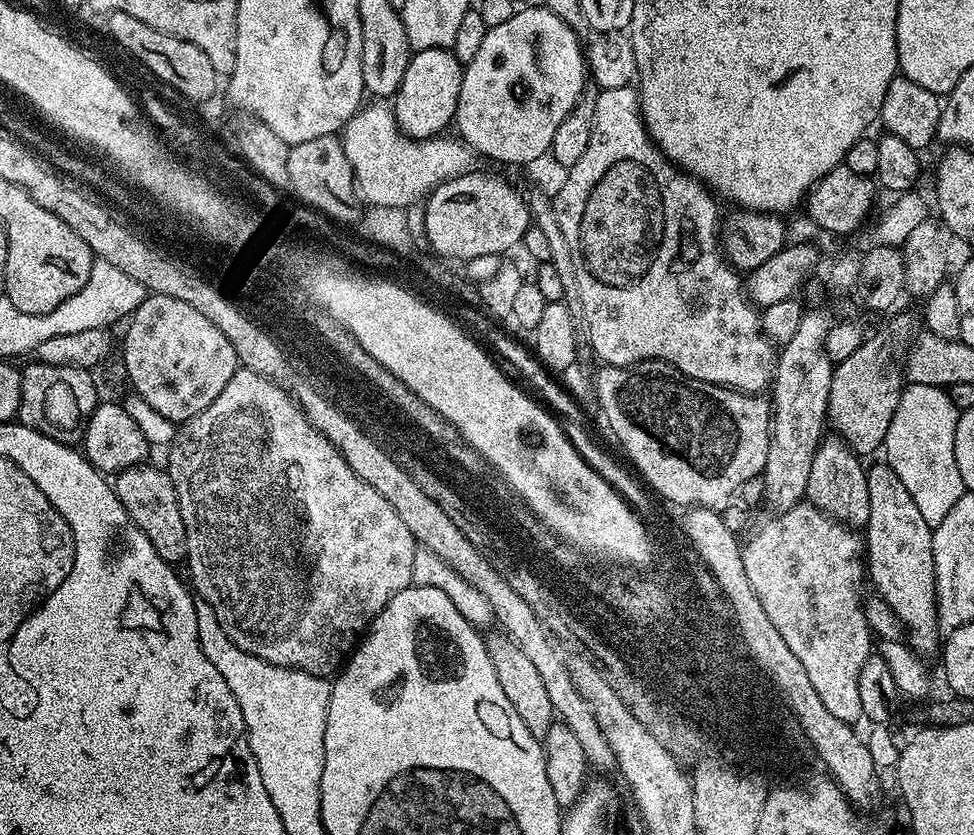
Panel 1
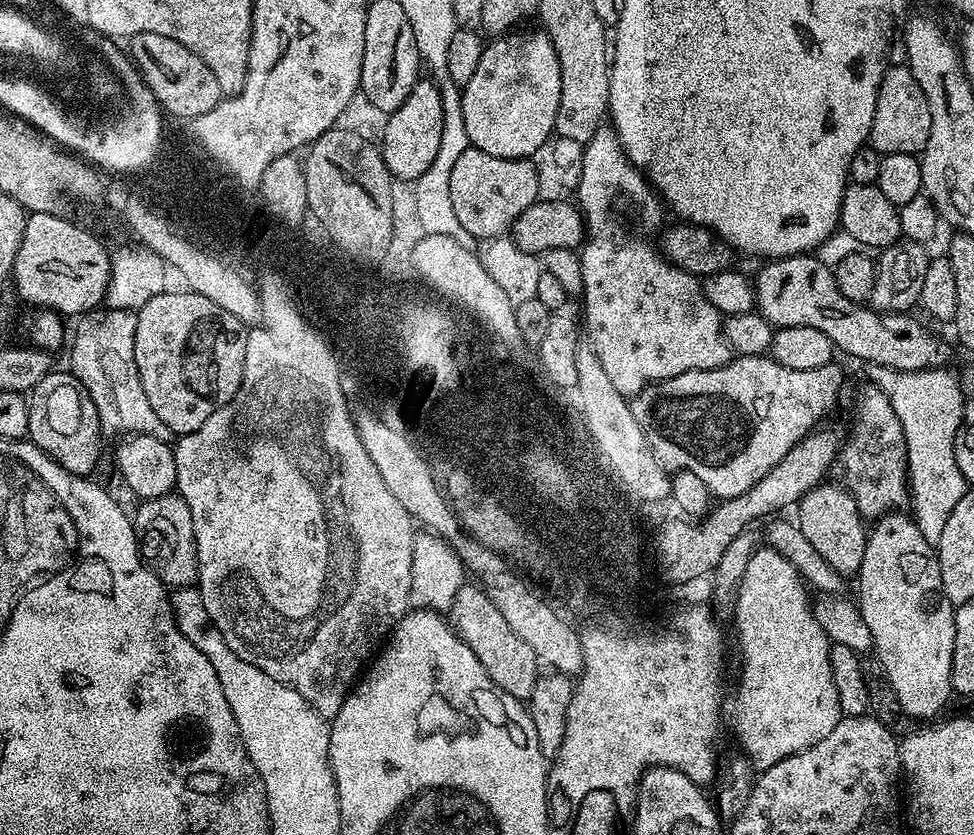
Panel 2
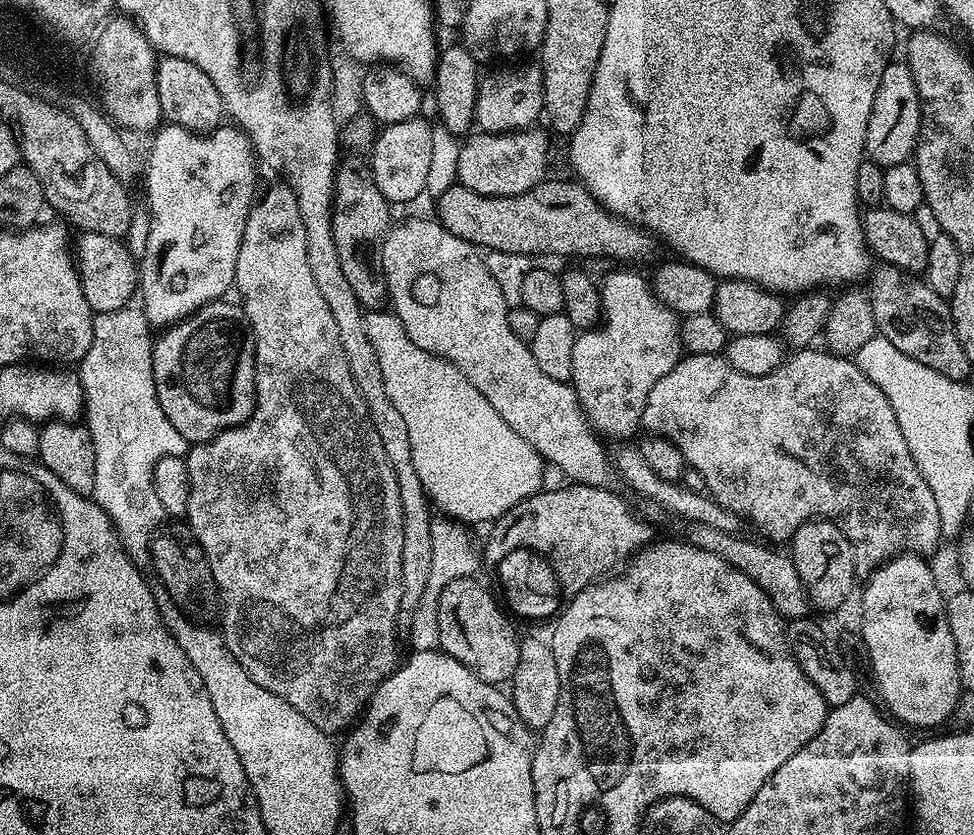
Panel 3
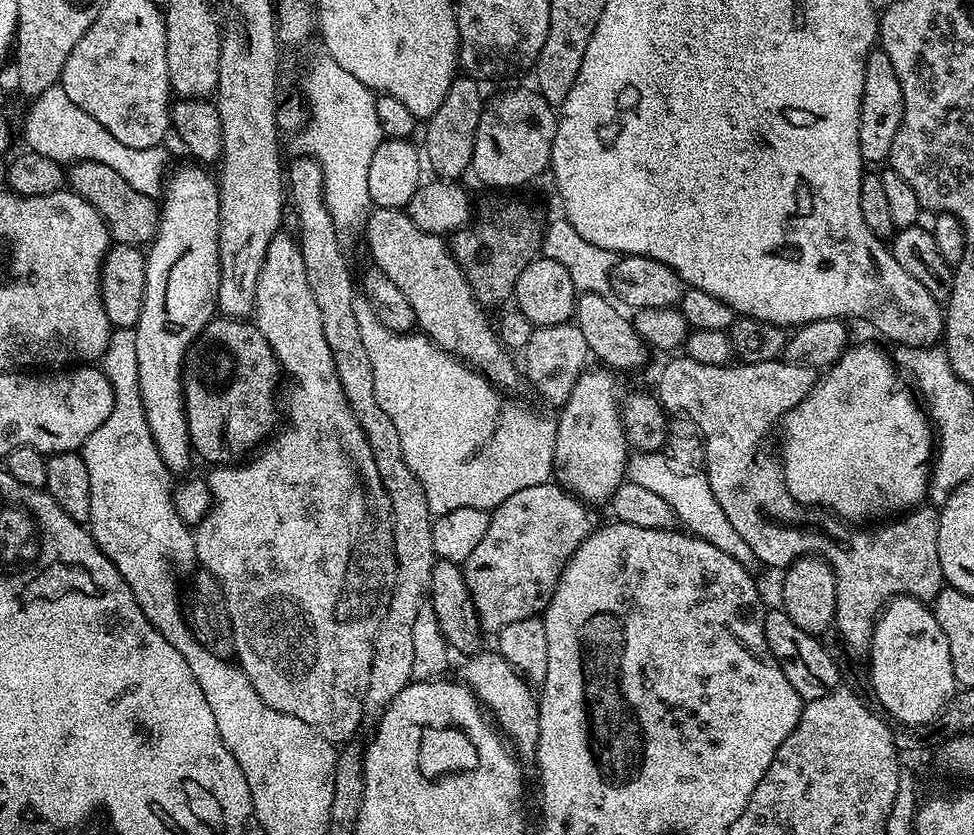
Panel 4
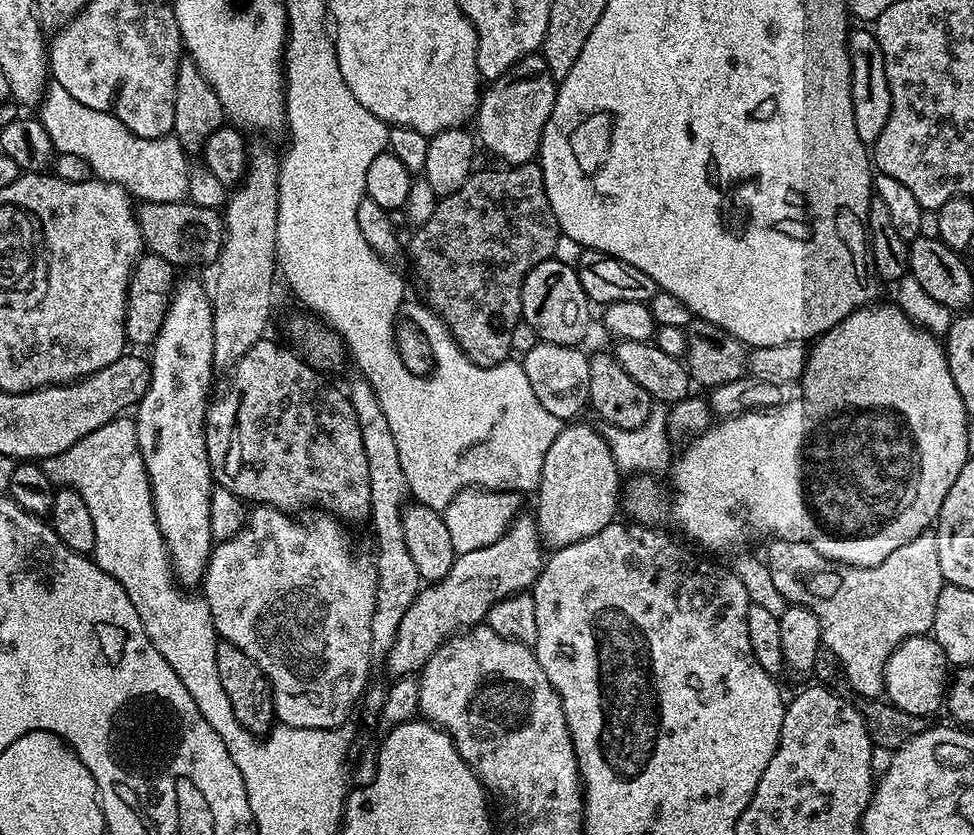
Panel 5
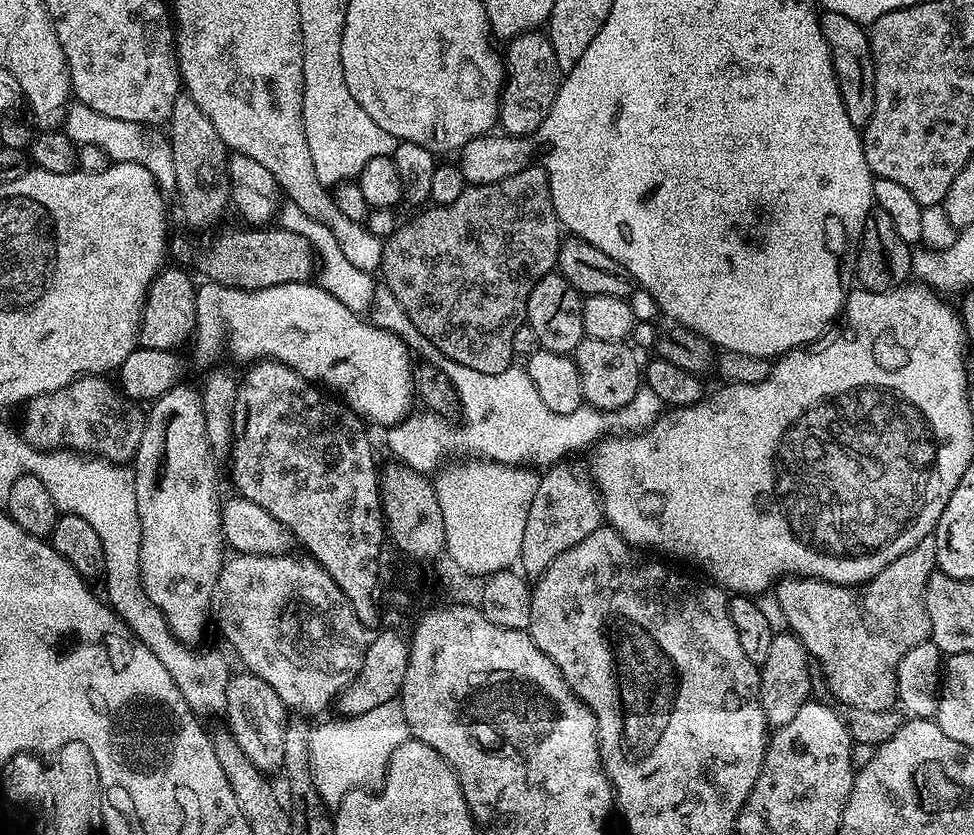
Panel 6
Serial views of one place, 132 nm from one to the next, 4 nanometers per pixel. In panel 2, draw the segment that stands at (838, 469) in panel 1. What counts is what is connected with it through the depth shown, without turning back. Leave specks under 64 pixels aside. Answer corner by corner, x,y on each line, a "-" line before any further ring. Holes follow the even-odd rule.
821,482
817,488
811,488
801,498
798,511
798,523
806,536
807,541
830,564
834,570
840,572
845,578
859,573
862,566
862,554
866,550
868,532
864,528
865,521
860,511
856,509
854,498
847,488
839,483

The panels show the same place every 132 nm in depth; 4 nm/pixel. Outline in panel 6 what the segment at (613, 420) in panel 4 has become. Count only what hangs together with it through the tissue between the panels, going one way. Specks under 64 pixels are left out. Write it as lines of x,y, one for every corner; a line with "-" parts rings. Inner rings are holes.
561,462
549,467
541,475
534,502
530,502
530,515
526,518
526,530
522,534
519,562
525,577
539,578
550,562
558,558
558,554
566,554
570,546
578,546
582,538
587,538
602,527
602,505
595,487
566,465

